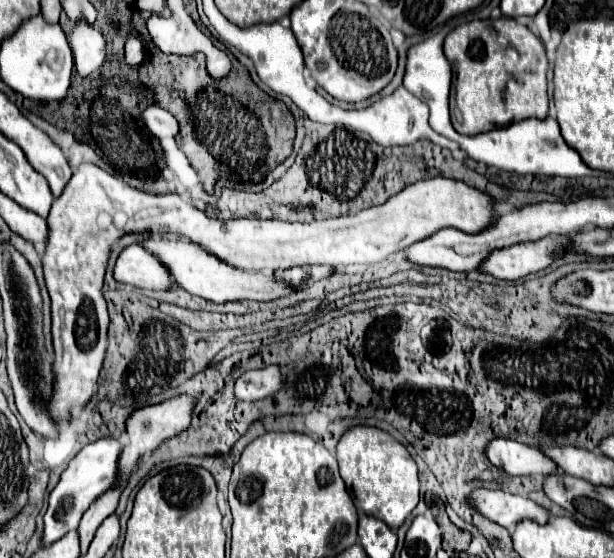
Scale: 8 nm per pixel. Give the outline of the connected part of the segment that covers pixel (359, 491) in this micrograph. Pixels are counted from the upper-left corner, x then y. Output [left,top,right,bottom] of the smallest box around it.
[338,426,418,530]

